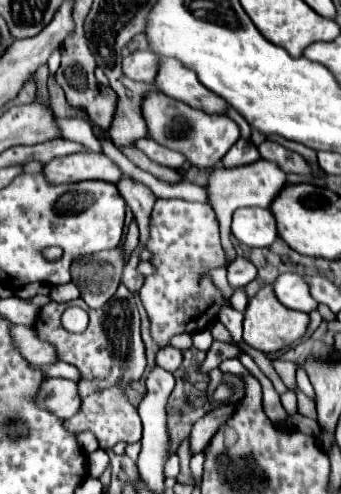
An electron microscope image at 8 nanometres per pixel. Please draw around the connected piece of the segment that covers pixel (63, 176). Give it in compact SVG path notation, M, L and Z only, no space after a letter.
M77 152L77 154L55 158L55 160L47 162L43 168L43 176L47 180L51 180L51 184L81 182L81 180L117 182L123 176L123 172L105 154Z

